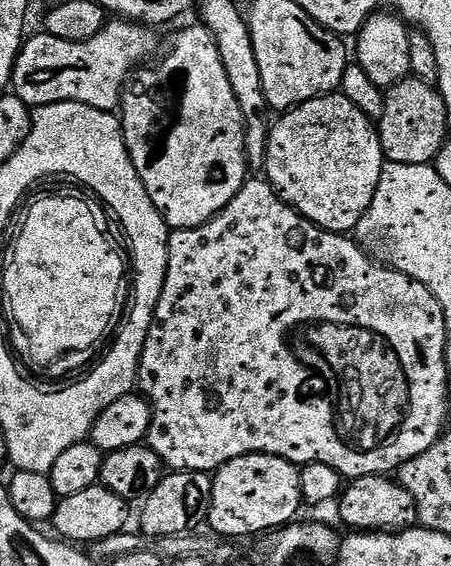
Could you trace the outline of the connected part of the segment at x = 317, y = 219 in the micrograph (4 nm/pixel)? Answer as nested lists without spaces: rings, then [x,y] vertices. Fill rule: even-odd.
[[[340,93],[320,95],[317,99],[300,103],[298,107],[284,112],[278,119],[281,120],[279,120],[278,123],[276,120],[276,122],[272,124],[269,132],[269,143],[265,146],[264,178],[277,190],[277,194],[281,196],[284,203],[296,209],[304,219],[310,219],[315,226],[322,227],[324,231],[335,231],[338,233],[352,232],[354,228],[356,228],[357,222],[367,213],[367,209],[375,197],[375,189],[379,185],[381,170],[383,170],[387,162],[383,149],[381,148],[381,136],[378,128],[375,126],[374,120],[369,119],[359,109],[355,109],[355,105],[351,105],[351,101],[347,101],[347,97]]]

